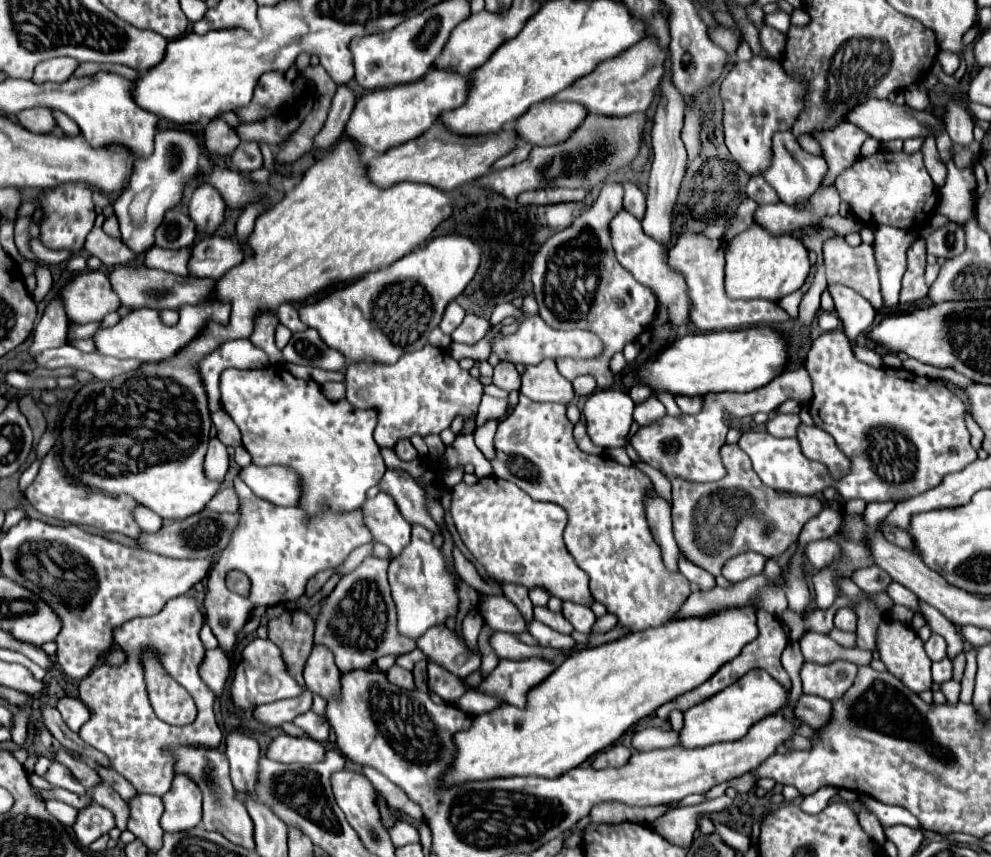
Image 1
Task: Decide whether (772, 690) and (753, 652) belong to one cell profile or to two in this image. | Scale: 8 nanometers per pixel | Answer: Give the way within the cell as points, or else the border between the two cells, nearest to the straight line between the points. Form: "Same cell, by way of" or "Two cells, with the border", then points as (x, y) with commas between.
Two cells, with the border (714, 696), (727, 688), (727, 686), (733, 684), (733, 682), (736, 682), (749, 670), (757, 668), (768, 672), (789, 690)

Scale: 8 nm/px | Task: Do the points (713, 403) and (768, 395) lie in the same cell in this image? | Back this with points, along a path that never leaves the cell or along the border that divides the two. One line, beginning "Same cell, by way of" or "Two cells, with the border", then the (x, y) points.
Same cell, by way of (721, 401), (750, 404), (765, 405)

